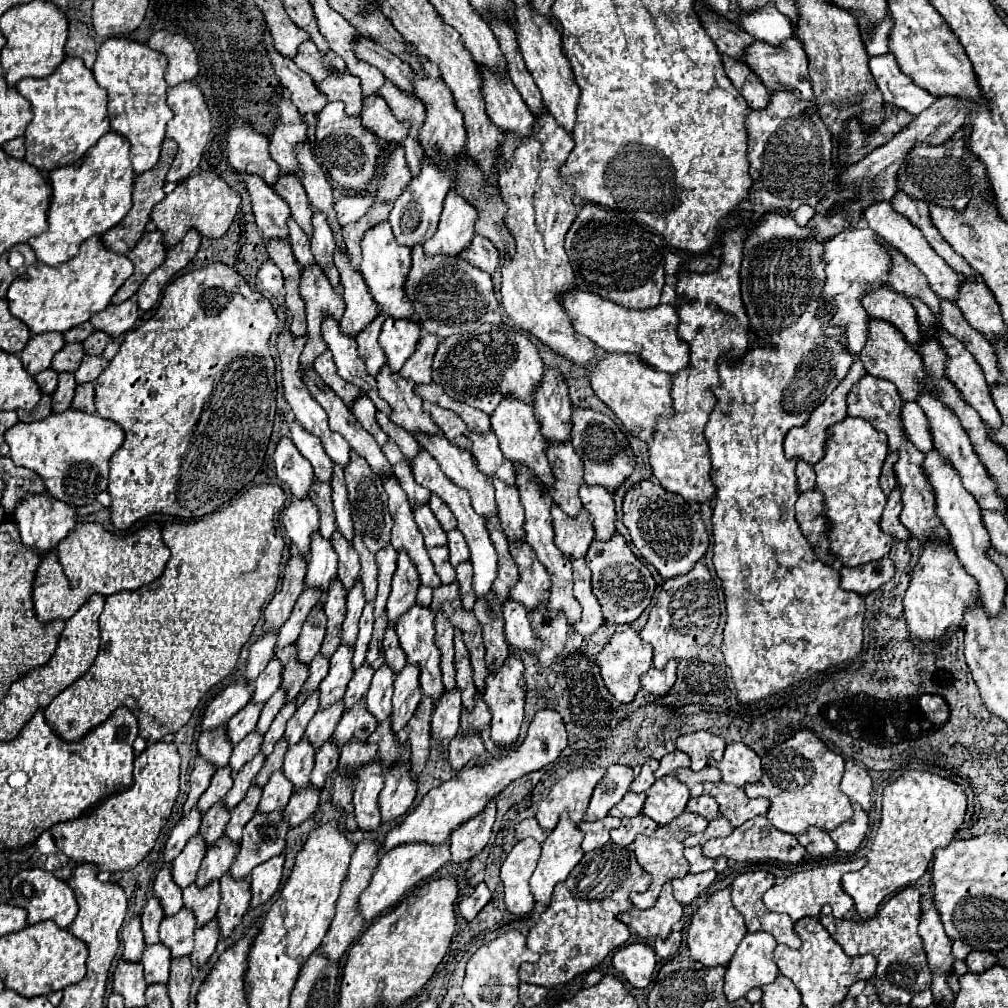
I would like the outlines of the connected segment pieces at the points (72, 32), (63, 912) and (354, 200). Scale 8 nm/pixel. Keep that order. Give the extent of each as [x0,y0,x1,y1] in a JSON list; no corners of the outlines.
[[65,22,95,68],[9,868,77,928],[335,196,373,226]]

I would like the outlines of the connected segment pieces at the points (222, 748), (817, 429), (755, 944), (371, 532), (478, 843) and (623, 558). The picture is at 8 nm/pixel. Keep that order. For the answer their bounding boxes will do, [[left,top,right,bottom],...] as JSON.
[[197,726,233,770],[783,354,867,464],[723,932,777,1002],[345,452,393,552],[451,802,495,864],[585,534,657,624]]

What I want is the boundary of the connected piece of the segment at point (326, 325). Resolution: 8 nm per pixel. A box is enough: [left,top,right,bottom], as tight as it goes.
[323,320,391,416]

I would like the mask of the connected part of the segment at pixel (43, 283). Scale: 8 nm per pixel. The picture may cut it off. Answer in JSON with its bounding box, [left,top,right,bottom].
[7,236,133,334]

